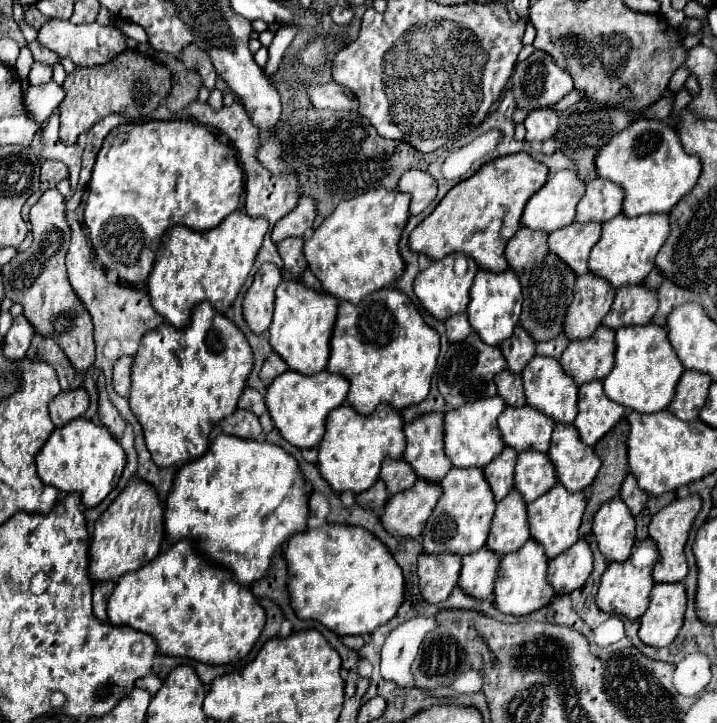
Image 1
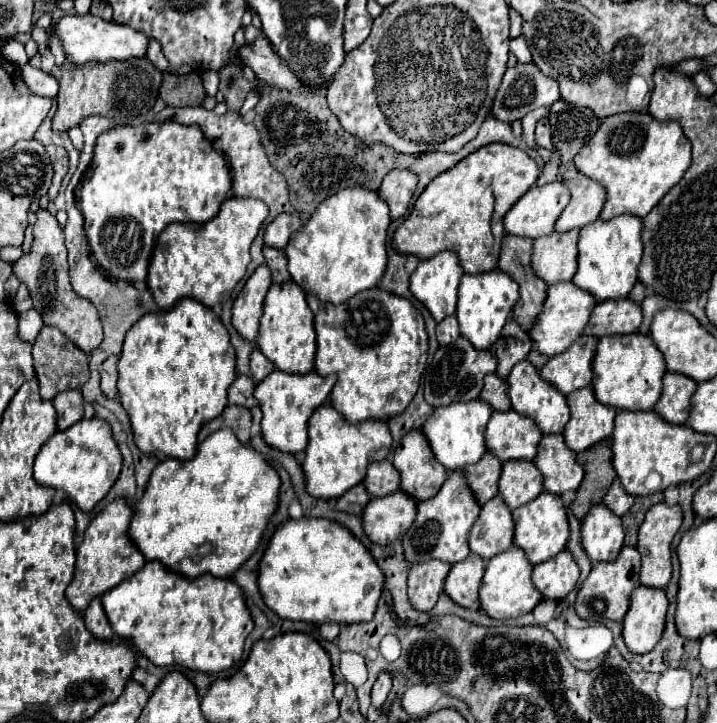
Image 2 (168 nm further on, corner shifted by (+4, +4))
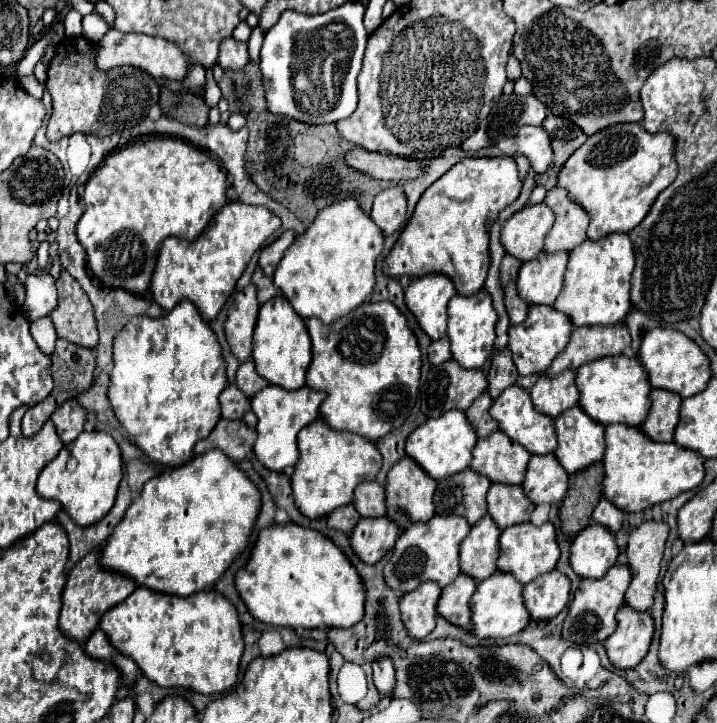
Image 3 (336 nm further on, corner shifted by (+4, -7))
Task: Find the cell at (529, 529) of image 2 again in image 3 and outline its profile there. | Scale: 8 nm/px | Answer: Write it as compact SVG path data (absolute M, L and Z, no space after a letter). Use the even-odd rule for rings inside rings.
M531 522L509 526L499 536L499 558L497 558L497 570L513 574L517 582L529 584L537 576L551 572L559 560L559 546L555 540L555 528L551 522L545 522L543 526L533 526Z

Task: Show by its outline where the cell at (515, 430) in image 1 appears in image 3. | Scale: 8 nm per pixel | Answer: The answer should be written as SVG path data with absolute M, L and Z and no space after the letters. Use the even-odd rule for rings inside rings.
M493 432L487 438L479 438L473 448L471 470L489 478L493 484L521 484L525 478L527 462L531 454L509 440L503 432Z

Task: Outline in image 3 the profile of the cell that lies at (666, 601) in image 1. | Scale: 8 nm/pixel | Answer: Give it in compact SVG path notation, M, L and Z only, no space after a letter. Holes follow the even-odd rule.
M621 606L617 612L617 630L605 640L605 652L619 670L635 668L649 650L655 626L649 612L633 612Z

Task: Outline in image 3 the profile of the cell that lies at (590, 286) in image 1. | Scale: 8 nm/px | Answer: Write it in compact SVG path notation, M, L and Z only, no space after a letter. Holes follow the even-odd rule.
M529 306L527 320L521 322L521 326L509 328L507 348L511 350L511 356L513 356L513 362L519 374L523 376L543 374L549 368L549 364L553 362L553 358L557 356L557 352L561 352L567 346L571 332L573 332L573 324L569 322L569 318L563 312L553 310L553 306Z

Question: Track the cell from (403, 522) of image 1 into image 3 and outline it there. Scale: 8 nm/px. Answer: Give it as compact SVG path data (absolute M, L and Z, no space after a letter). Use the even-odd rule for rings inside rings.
M361 518L351 532L351 548L365 564L377 564L393 548L399 534L397 524L383 518Z

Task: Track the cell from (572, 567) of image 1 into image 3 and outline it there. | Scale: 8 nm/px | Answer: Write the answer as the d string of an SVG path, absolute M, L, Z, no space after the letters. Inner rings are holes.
M559 570L547 572L545 576L523 586L523 602L535 622L547 622L555 618L569 602L569 578L561 576Z

